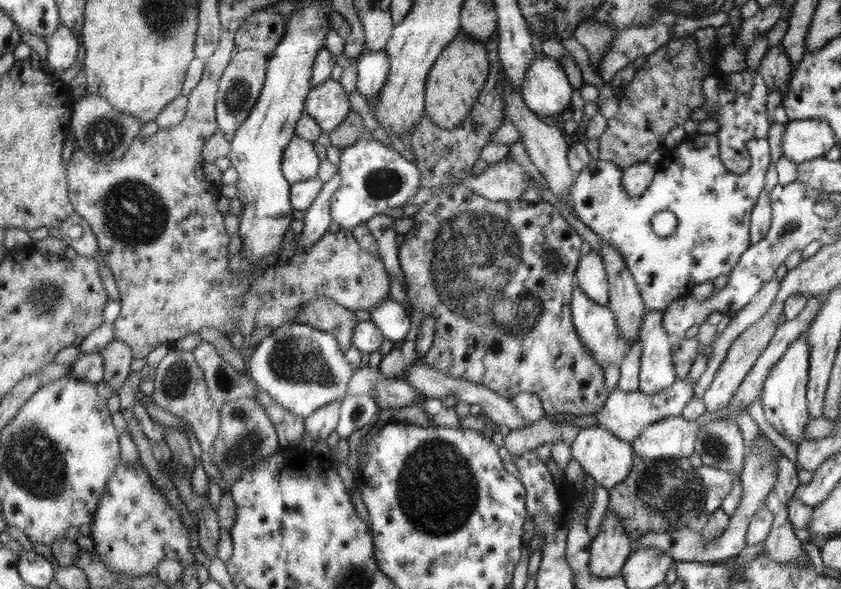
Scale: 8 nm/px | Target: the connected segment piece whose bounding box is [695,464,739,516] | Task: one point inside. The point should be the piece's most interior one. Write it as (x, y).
(718, 483)

